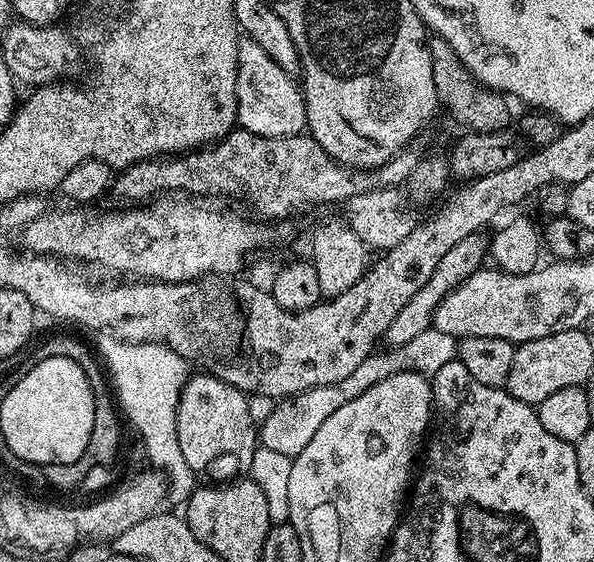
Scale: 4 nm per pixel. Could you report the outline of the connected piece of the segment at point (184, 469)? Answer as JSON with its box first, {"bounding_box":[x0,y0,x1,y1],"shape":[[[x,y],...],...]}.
{"bounding_box":[99,336,195,504],"shape":[[[105,336],[101,342],[99,354],[103,359],[103,366],[107,371],[118,407],[123,411],[128,425],[130,422],[137,429],[138,436],[141,437],[141,446],[145,449],[146,456],[149,457],[148,465],[160,470],[167,479],[168,501],[178,502],[178,504],[188,502],[195,489],[195,475],[187,464],[187,460],[183,460],[183,451],[179,448],[177,405],[181,390],[191,376],[190,363],[186,362],[183,356],[176,354],[170,346],[164,346],[162,342],[123,342],[116,336]]]}

